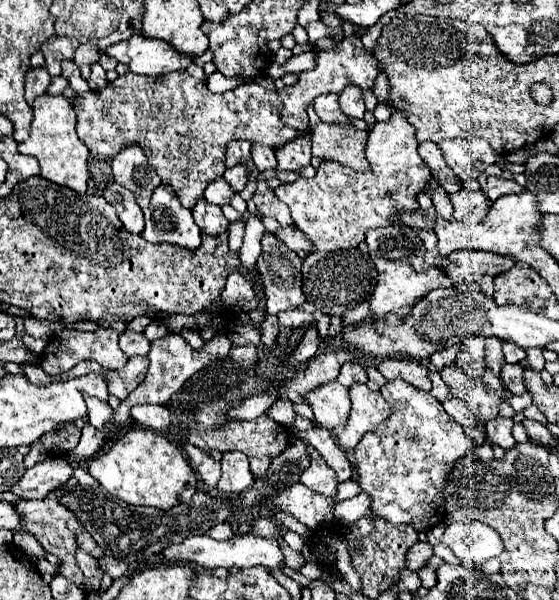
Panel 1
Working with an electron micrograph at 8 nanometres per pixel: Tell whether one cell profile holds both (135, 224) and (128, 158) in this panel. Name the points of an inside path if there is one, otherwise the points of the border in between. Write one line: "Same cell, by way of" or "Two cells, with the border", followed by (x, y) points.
Two cells, with the border (113, 181), (128, 189), (135, 196), (137, 205), (142, 210)

